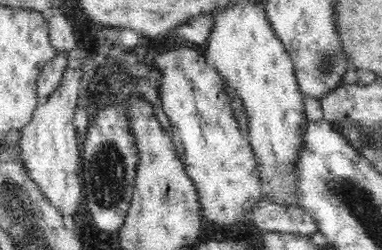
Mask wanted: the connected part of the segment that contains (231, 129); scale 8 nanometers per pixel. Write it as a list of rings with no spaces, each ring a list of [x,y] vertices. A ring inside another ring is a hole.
[[[179,48],[155,56],[153,68],[159,72],[159,99],[171,124],[172,141],[187,174],[196,186],[202,214],[216,224],[241,224],[261,194],[258,162],[245,134],[241,132],[225,93],[225,83],[204,52]]]

